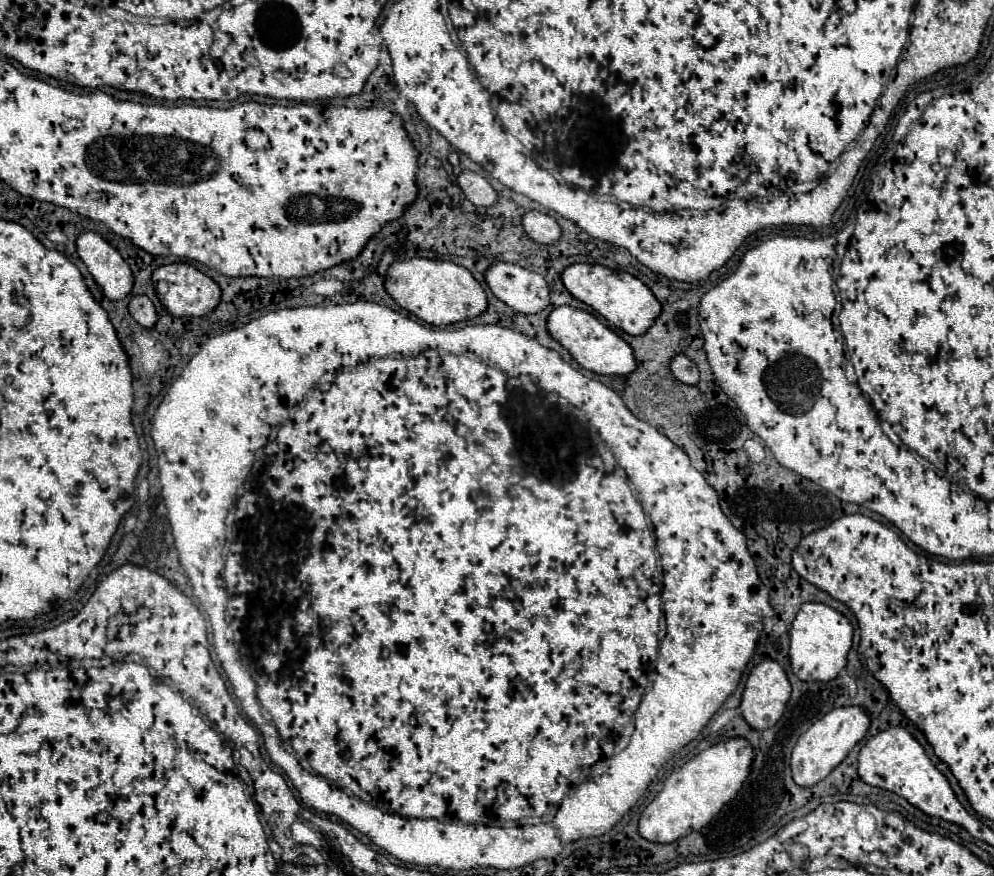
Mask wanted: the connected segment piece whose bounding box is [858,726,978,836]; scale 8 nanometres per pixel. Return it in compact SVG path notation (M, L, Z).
M888 728L874 738L870 738L858 756L858 774L860 778L870 784L884 790L890 790L902 798L906 798L912 806L920 808L928 816L944 818L948 822L964 826L974 836L974 820L971 815L956 798L954 790L948 784L948 778L932 764L920 742L904 728Z

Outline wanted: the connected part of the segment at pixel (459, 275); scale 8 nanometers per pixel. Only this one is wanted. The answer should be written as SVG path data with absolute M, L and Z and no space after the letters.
M410 258L394 262L386 276L386 290L404 310L432 326L446 326L476 318L488 308L486 292L480 282L470 274L470 270L444 260Z

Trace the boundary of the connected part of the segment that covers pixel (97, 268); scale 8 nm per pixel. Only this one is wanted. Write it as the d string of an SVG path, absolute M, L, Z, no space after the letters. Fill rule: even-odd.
M84 232L76 240L76 246L80 258L108 300L122 300L132 292L134 276L130 266L100 234Z

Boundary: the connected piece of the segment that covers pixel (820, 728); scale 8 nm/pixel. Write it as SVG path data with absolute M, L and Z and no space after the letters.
M842 706L830 710L826 716L816 720L796 742L792 750L792 776L794 782L800 786L814 786L816 782L824 780L832 768L836 768L848 752L864 738L864 734L870 728L870 714L862 706Z

